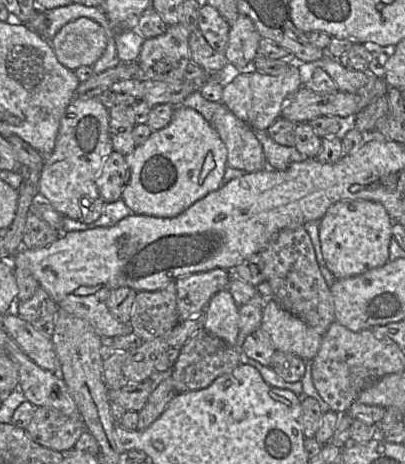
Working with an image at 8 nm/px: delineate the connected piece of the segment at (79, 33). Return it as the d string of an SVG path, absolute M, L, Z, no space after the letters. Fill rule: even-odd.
M88 17L67 23L50 42L58 61L75 71L81 66L92 67L107 47L103 27Z

